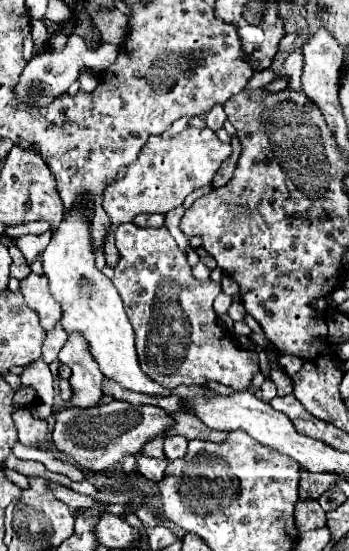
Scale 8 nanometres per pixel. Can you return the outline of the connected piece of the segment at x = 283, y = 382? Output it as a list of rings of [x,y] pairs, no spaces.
[[[284,370],[280,374],[272,374],[272,382],[278,386],[280,396],[292,394],[292,382],[290,382],[290,378],[288,378],[288,374]]]

